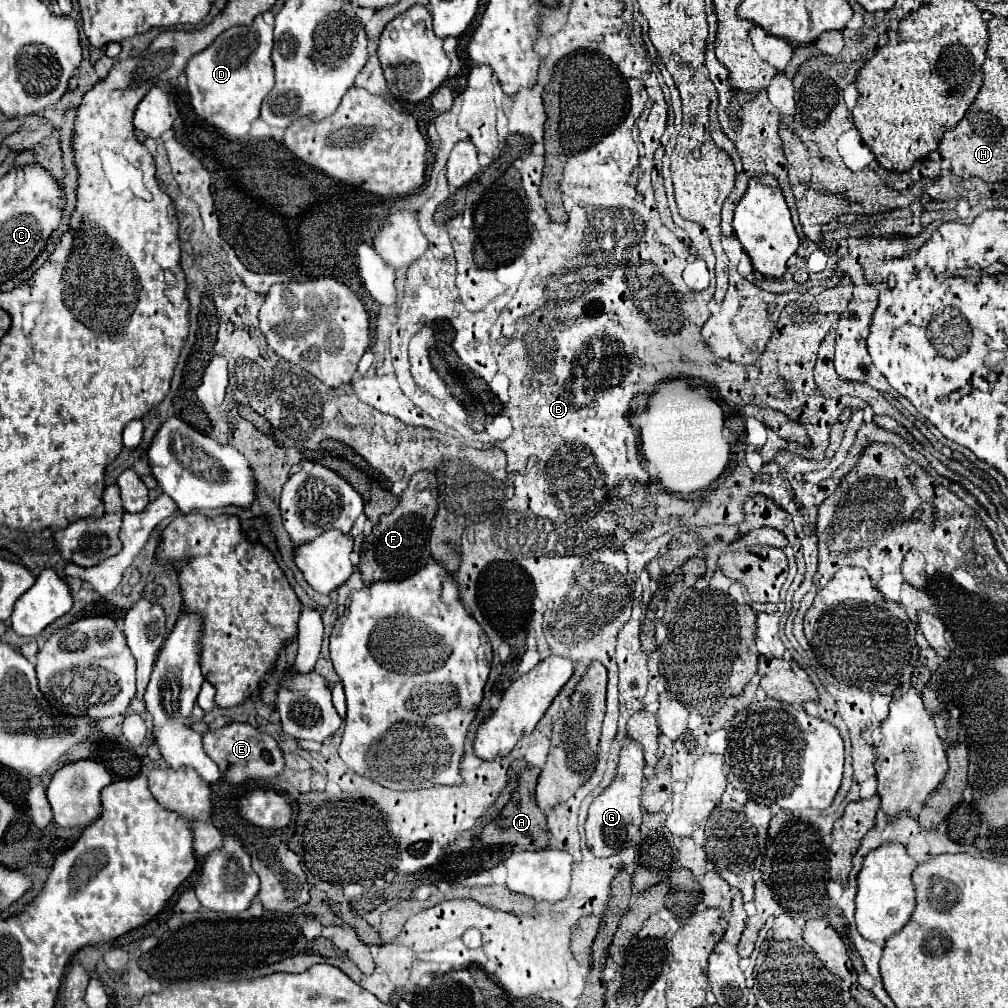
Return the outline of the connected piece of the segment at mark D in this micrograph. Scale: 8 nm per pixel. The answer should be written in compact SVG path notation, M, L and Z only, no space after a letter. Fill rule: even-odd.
M257 16L251 26L233 26L225 30L209 48L195 54L185 68L193 110L227 136L245 138L249 122L259 116L261 102L275 84L271 48L273 26L265 24L263 16ZM243 52L249 54L243 56Z

